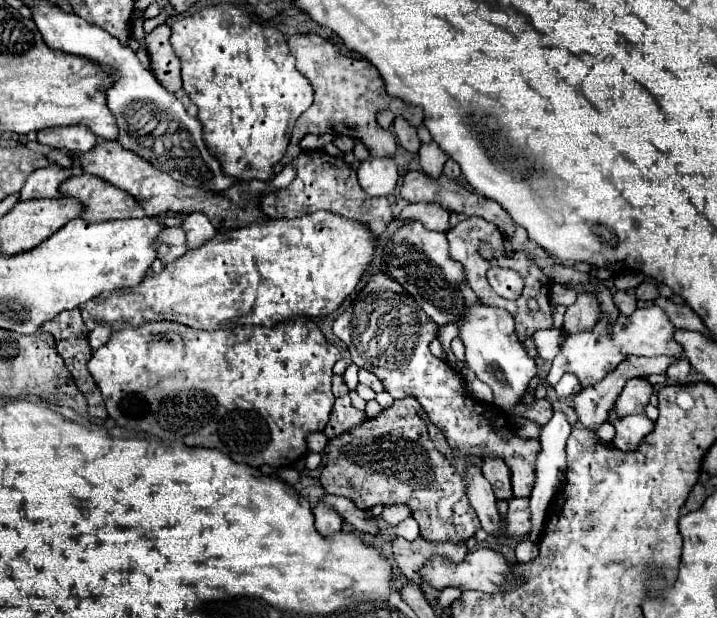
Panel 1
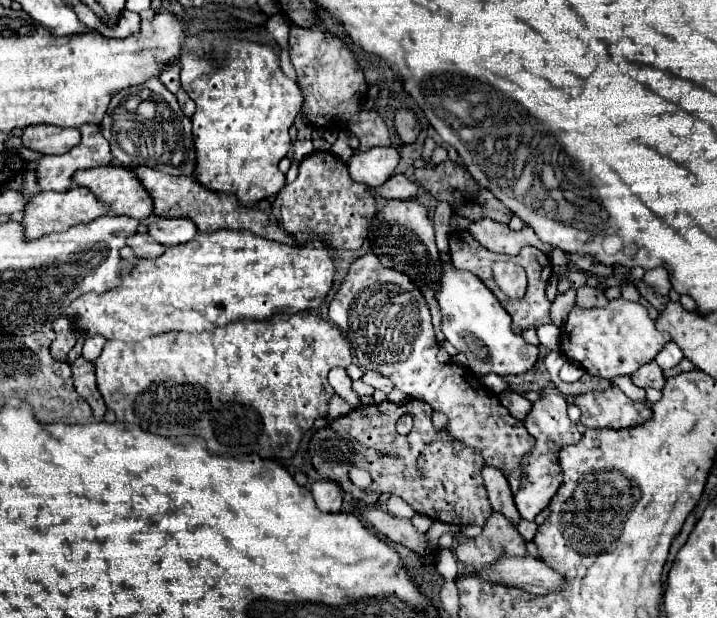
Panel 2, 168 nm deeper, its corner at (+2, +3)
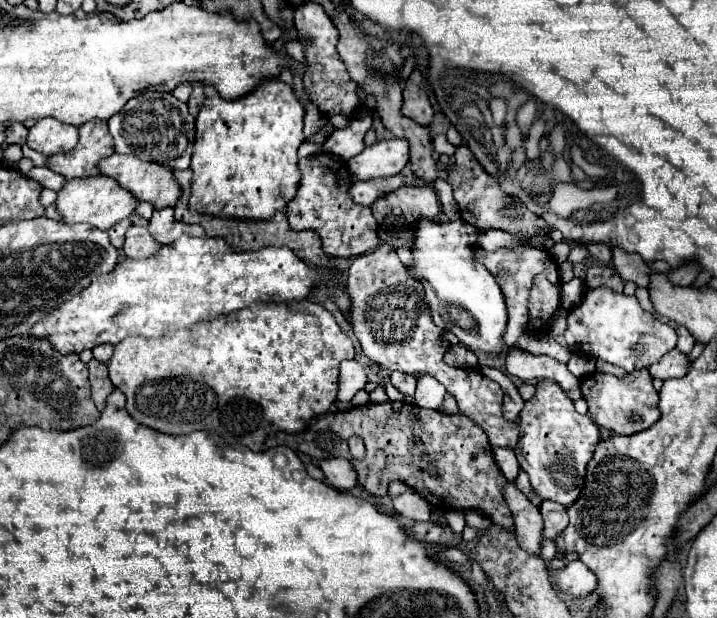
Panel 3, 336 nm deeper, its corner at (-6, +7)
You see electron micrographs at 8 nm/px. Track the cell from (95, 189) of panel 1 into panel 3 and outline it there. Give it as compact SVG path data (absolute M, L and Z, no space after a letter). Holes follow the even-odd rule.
M113 154L109 156L107 160L101 160L99 162L99 172L117 180L121 188L129 190L139 202L149 202L153 204L155 210L161 210L161 208L167 208L167 206L173 206L179 196L181 196L181 188L179 184L175 182L173 174L169 168L165 166L159 166L159 164L151 164L151 162L143 162L135 156L121 156L121 154Z

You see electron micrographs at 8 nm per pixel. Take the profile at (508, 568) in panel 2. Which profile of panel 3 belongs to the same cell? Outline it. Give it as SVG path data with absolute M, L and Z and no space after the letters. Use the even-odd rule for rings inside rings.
M579 560L567 562L561 570L555 570L551 580L553 580L553 584L557 586L559 592L563 592L571 598L589 596L595 590L595 584L597 584L595 574L591 574L589 568Z

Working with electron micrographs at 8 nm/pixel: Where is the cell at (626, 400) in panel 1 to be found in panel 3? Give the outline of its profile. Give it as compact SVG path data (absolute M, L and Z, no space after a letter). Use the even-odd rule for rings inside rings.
M671 350L657 364L649 366L649 374L663 382L671 378L681 378L687 370L689 370L689 358L679 350Z

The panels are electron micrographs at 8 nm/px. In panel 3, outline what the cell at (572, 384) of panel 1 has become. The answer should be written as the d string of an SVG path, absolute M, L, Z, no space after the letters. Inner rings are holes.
M571 354L567 368L573 376L583 378L583 376L589 376L591 372L595 372L595 360L589 356L583 356L583 354Z

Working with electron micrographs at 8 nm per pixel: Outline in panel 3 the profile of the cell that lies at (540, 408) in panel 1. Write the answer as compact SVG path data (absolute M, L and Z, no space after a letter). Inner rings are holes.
M479 366L479 370L481 370L481 374L483 376L487 376L487 378L491 378L491 380L495 380L501 388L503 388L503 392L505 392L505 402L503 402L503 414L507 416L507 420L517 420L519 418L519 412L521 412L521 408L523 408L523 398L519 396L519 392L517 392L517 388L515 388L515 384L503 374L503 372L499 372L499 370L495 370L495 368L489 368L489 366Z

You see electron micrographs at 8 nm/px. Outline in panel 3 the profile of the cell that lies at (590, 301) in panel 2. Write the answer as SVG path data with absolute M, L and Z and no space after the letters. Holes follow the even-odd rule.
M591 266L585 276L585 284L589 288L599 288L607 286L613 292L623 292L623 280L611 266Z

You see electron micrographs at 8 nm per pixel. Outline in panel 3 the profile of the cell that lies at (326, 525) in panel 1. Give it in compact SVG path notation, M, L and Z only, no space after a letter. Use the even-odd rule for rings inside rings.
M323 460L321 470L325 474L327 484L333 486L337 492L349 492L357 484L357 472L349 460Z

